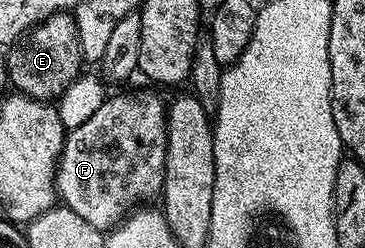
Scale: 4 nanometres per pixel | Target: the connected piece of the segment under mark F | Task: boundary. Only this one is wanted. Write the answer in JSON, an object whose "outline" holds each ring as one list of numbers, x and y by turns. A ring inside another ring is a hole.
{"outline":[[118,94,115,98,107,97,100,104,100,108,92,114,79,127,71,129,66,135,66,142,62,146,62,155,58,157,58,173,56,175,56,190,60,195,61,201,72,212,76,212,76,216,84,216,84,220,88,220,88,224,92,224,92,228,109,232,119,225,135,208,141,207,143,204,150,202,159,197,162,193,162,185,164,184,164,168,166,167,166,107,165,101,161,102,154,94]]}

